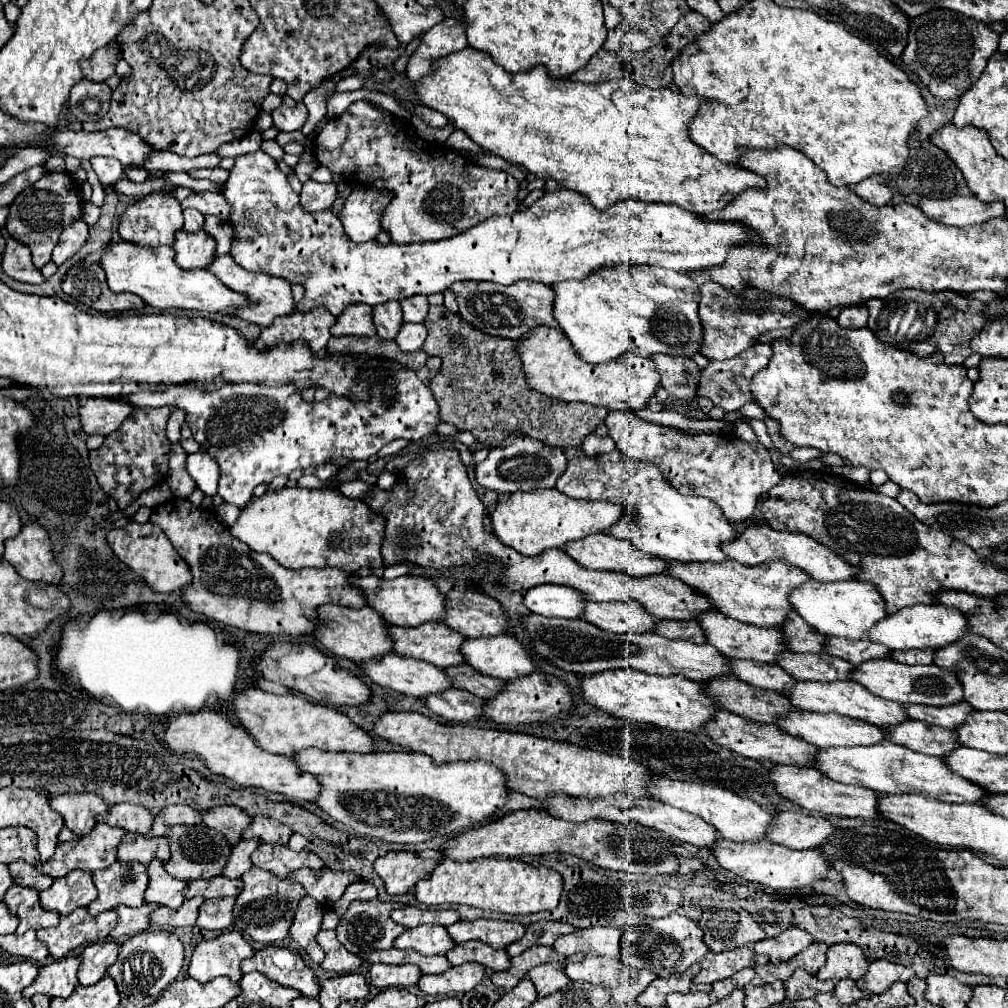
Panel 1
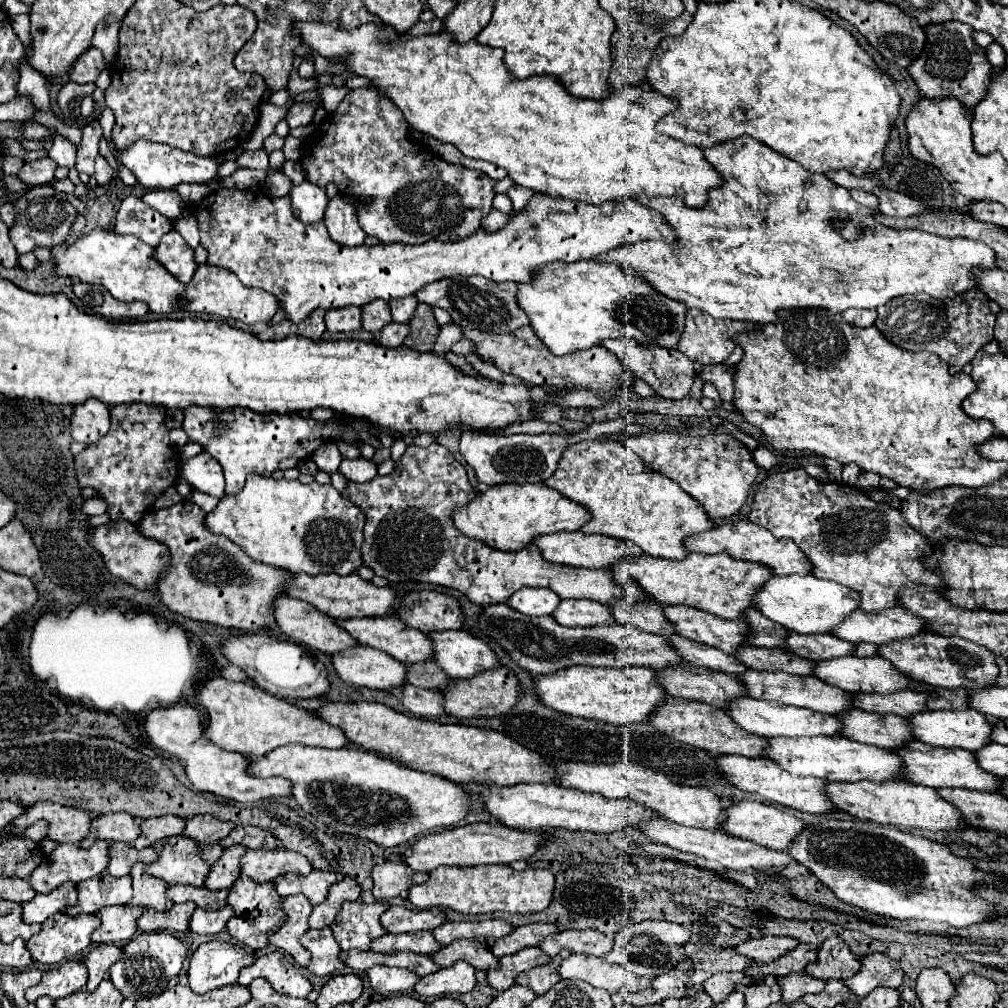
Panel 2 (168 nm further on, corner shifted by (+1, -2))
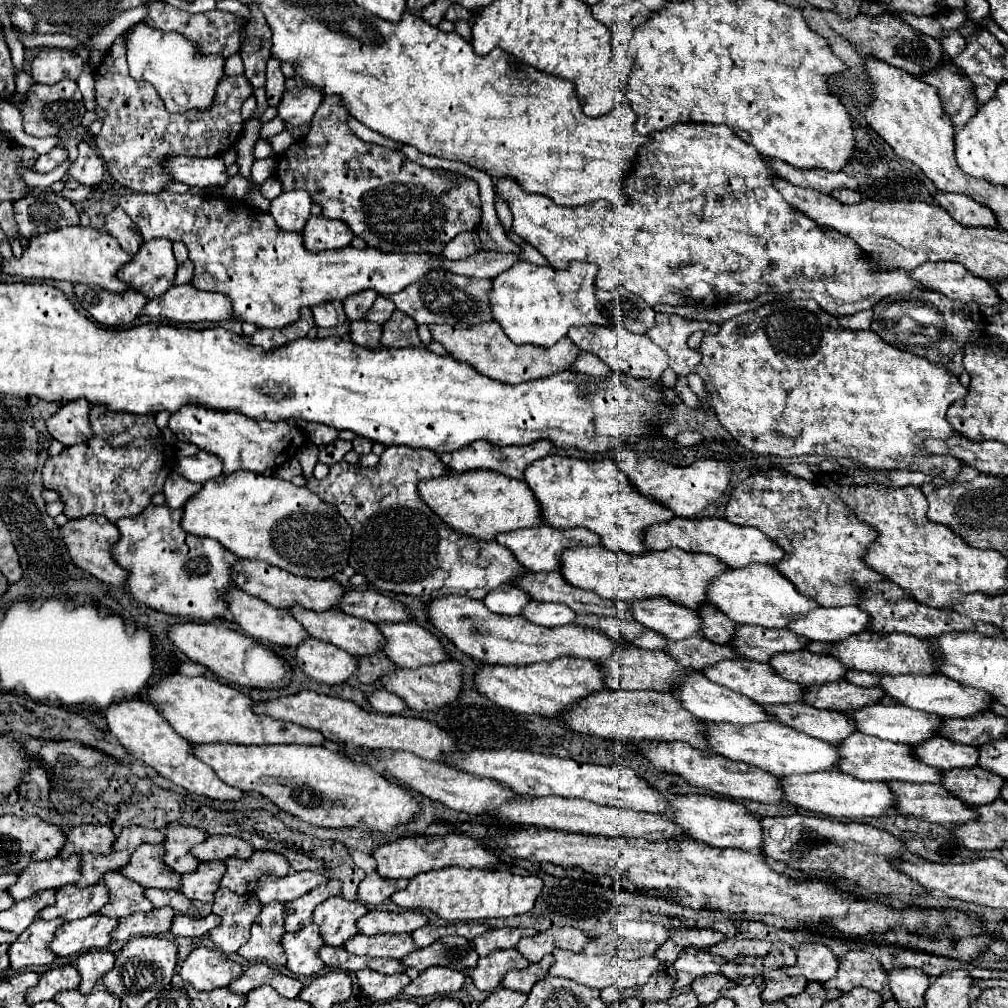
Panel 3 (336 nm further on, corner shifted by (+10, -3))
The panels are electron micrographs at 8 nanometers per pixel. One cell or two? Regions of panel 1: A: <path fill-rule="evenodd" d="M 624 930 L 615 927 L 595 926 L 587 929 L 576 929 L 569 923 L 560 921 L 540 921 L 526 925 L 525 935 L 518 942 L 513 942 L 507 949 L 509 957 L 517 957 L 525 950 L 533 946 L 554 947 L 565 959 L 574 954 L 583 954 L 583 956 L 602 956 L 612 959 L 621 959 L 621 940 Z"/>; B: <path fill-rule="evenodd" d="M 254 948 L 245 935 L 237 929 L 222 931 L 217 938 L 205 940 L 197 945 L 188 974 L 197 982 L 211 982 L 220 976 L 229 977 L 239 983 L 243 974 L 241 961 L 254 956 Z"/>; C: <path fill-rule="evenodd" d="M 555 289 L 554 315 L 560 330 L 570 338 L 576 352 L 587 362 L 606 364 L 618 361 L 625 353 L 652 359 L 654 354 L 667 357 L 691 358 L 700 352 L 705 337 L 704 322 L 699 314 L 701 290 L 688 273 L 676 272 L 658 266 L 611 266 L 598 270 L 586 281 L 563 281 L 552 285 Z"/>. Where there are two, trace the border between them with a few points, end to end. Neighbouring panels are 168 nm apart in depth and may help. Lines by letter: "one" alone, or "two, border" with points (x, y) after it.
A: two, border (575, 928), (573, 932), (562, 935), (554, 943), (554, 946)
B: one
C: one

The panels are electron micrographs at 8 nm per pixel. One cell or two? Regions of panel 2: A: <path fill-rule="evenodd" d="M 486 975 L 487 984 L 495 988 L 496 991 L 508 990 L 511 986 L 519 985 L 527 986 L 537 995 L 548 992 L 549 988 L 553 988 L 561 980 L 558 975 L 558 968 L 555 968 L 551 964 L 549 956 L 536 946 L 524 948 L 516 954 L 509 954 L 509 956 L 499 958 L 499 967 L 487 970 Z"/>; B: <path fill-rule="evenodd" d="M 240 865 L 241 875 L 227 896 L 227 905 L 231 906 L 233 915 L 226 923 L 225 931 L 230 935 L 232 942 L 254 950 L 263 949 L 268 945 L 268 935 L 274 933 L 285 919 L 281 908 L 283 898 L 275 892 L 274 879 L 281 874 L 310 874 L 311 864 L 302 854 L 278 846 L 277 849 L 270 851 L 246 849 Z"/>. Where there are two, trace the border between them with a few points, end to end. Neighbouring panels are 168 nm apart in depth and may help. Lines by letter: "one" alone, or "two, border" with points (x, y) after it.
A: two, border (550, 963), (523, 971), (515, 978), (515, 984)
B: two, border (241, 875), (245, 874), (258, 882), (272, 882)

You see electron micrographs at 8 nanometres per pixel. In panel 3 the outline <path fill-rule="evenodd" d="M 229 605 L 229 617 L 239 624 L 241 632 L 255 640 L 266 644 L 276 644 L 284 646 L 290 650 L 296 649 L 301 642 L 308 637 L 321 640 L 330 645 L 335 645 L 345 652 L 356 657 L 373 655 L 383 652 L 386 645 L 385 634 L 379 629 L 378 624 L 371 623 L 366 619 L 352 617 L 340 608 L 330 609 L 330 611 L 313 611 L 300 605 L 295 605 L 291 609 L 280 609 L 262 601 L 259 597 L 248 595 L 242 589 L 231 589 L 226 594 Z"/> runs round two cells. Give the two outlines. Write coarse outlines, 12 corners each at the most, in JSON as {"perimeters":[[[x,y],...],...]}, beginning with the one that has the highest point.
{"perimeters":[[[242,589],[226,594],[241,632],[296,649],[310,637],[288,609]],[[340,608],[288,612],[310,637],[356,657],[383,652],[378,624]]]}

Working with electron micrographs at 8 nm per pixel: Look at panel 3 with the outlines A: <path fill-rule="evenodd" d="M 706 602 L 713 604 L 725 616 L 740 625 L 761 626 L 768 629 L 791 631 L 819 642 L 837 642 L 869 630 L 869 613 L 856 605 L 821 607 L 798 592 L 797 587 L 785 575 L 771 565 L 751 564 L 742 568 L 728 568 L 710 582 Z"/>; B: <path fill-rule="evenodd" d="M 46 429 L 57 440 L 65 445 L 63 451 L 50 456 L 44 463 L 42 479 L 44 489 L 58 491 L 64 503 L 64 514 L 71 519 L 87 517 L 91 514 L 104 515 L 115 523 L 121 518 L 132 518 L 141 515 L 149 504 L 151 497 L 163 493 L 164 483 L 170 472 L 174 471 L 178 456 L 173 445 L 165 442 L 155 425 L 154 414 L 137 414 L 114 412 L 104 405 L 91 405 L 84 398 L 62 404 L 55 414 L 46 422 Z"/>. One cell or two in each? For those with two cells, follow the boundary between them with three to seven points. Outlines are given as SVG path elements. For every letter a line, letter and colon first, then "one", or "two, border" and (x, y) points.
A: two, border (818, 607), (813, 608), (802, 616), (798, 616), (788, 625), (788, 628)
B: two, border (91, 405), (89, 411), (89, 424), (93, 433), (91, 438), (65, 447)

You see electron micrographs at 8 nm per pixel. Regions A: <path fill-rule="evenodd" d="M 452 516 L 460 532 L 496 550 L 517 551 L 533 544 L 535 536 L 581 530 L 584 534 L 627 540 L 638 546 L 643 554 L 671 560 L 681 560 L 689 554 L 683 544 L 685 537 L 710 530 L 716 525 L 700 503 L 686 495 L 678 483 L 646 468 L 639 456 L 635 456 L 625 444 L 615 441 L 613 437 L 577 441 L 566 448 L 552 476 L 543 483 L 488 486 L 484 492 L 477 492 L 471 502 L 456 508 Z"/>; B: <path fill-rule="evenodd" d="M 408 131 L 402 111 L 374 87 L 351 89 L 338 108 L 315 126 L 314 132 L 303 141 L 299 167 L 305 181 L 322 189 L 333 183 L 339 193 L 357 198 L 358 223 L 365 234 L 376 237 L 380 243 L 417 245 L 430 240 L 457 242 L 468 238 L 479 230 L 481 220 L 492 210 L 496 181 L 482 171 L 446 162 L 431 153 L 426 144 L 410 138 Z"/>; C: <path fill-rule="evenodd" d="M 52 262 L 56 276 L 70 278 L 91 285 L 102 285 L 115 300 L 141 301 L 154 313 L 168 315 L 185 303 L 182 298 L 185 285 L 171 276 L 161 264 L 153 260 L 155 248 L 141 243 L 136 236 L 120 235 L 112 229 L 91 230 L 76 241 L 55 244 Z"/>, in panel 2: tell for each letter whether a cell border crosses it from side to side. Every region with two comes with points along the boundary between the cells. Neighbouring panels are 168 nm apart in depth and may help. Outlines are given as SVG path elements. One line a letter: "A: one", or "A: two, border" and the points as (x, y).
A: two, border (543, 483), (557, 489), (564, 496), (579, 503), (585, 509), (590, 516), (580, 529)
B: one
C: one

